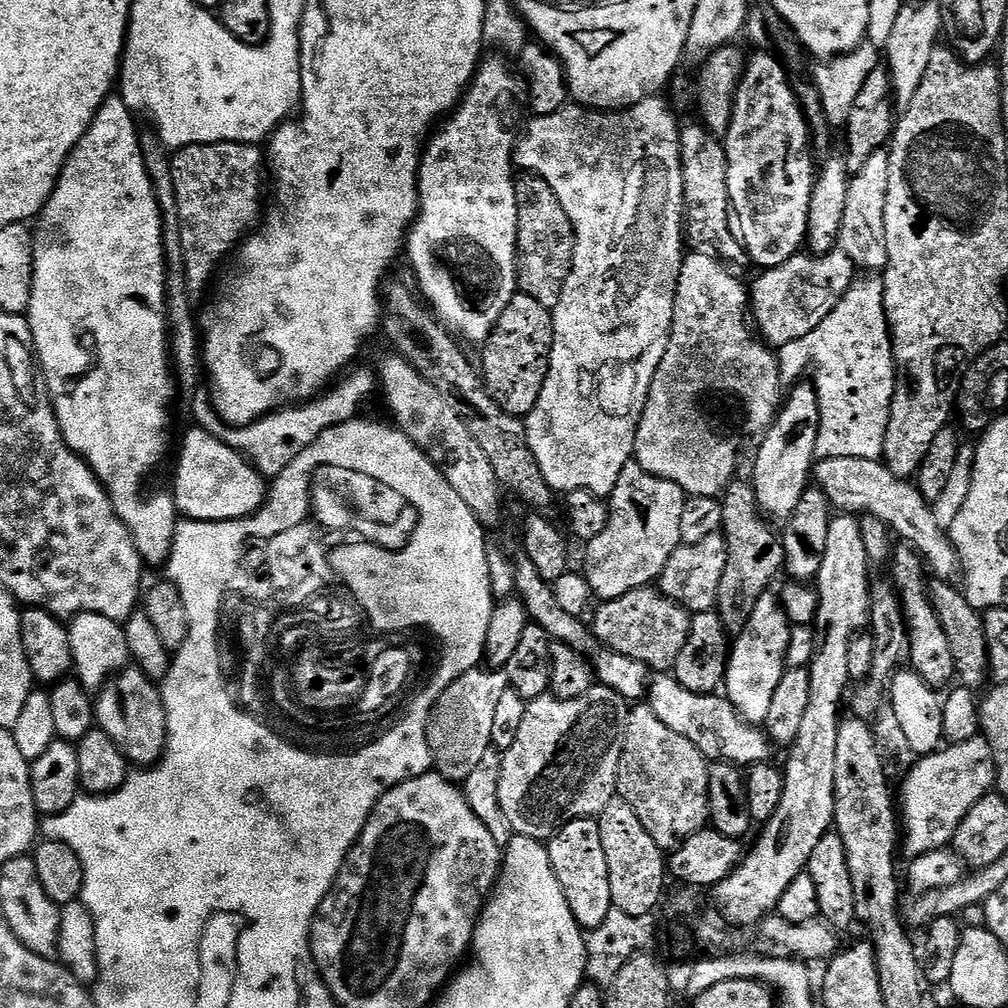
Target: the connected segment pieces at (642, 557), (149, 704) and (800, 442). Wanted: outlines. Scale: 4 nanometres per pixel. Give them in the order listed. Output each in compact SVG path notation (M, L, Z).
M635 462L618 474L618 486L610 497L608 524L593 540L587 541L582 575L588 580L591 595L601 601L618 599L636 588L647 588L659 581L670 554L679 548L682 506L686 494L678 485L658 478Z
M129 666L116 673L100 689L94 707L99 731L110 734L118 750L122 750L133 765L151 766L164 757L168 746L168 715L164 709L164 697L157 681L150 679L142 669Z
M800 382L791 389L793 391L789 394L787 393L786 399L783 401L782 407L777 411L776 418L773 420L772 424L768 429L763 433L762 439L764 441L760 444L760 449L756 452L756 465L752 468L752 488L756 491L756 504L761 513L765 517L780 520L780 522L787 522L790 517L792 517L792 512L798 506L798 502L802 502L802 494L810 486L810 473L813 471L814 461L817 459L816 455L816 439L819 434L819 422L820 422L820 395L816 392L815 387L811 383L804 384L805 382Z

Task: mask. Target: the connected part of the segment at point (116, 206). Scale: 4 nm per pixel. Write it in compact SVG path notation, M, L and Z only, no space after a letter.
M113 94L104 101L104 105L96 112L96 117L92 119L92 124L86 130L86 134L77 142L76 148L68 156L68 160L64 163L64 169L60 171L60 176L56 180L56 189L52 191L52 197L44 204L44 210L38 217L40 225L34 228L34 239L32 241L32 249L34 250L34 266L32 267L32 293L30 294L30 306L26 313L26 319L32 337L34 338L34 356L38 361L39 367L42 369L43 379L46 381L46 391L51 399L52 407L56 410L56 420L60 424L60 432L64 436L64 440L68 443L68 447L81 457L85 464L92 469L92 473L96 475L96 479L104 486L104 491L112 500L114 510L118 514L118 518L132 532L132 537L136 543L136 549L140 555L141 561L145 565L160 564L167 565L169 558L172 556L172 543L174 542L174 534L176 533L176 525L178 523L178 509L176 506L176 497L171 491L156 492L153 496L144 496L144 475L159 462L164 456L164 447L168 444L168 407L172 404L172 384L174 388L174 369L170 363L170 337L168 335L168 318L166 315L166 261L164 258L164 221L160 214L160 204L156 200L156 191L152 189L152 180L148 177L148 171L144 165L144 154L140 149L141 133L136 132L136 124L132 121L133 109L125 104L119 95Z

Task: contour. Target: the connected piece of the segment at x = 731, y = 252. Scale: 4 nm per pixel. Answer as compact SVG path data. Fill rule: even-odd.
M685 125L680 134L680 160L684 163L684 206L686 209L686 232L696 240L705 240L708 244L716 244L715 251L725 261L744 260L746 249L739 239L732 237L730 230L730 201L728 199L728 159L724 153L723 143L707 127Z

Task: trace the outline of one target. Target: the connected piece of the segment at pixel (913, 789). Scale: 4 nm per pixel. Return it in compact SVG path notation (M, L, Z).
M980 734L964 744L944 746L931 755L921 755L916 762L902 784L901 794L898 794L902 848L912 858L951 845L966 814L993 791L996 783L992 747Z

